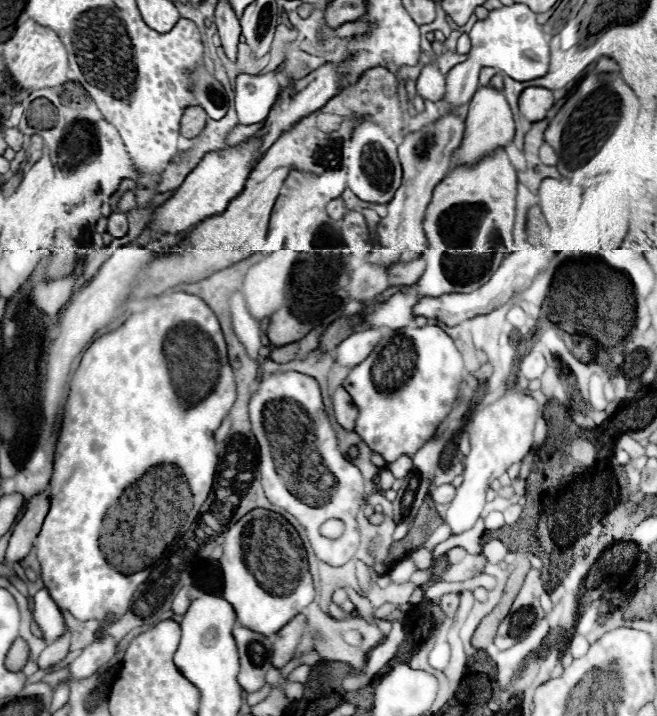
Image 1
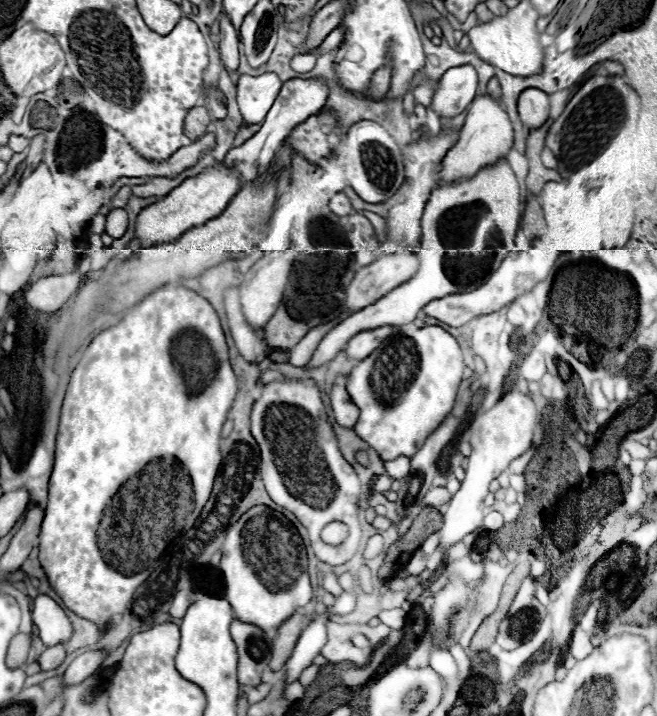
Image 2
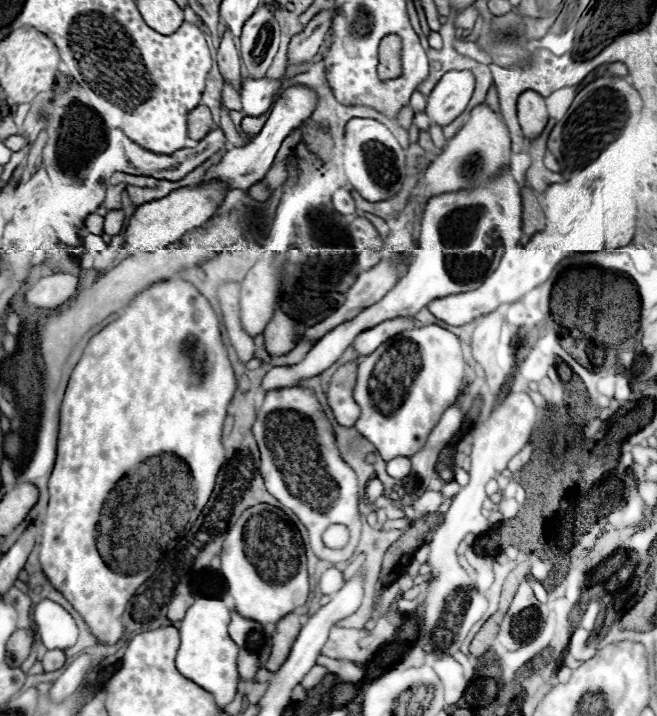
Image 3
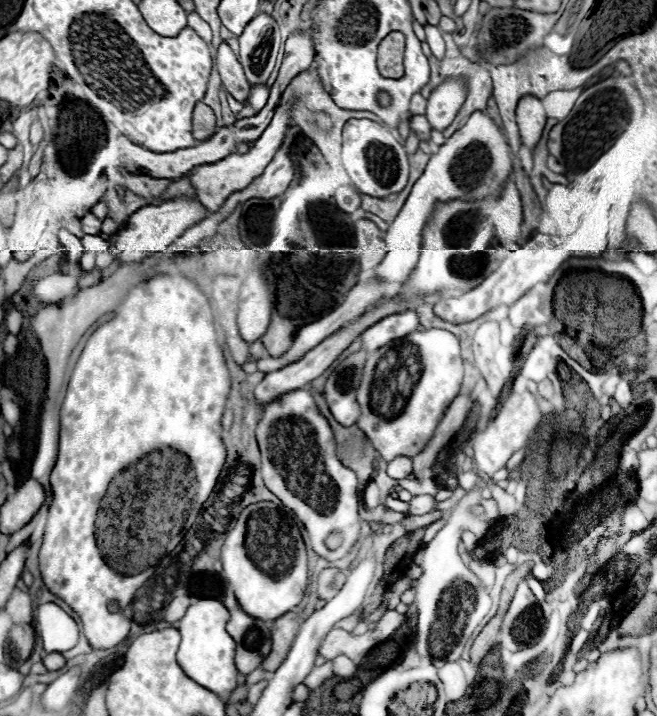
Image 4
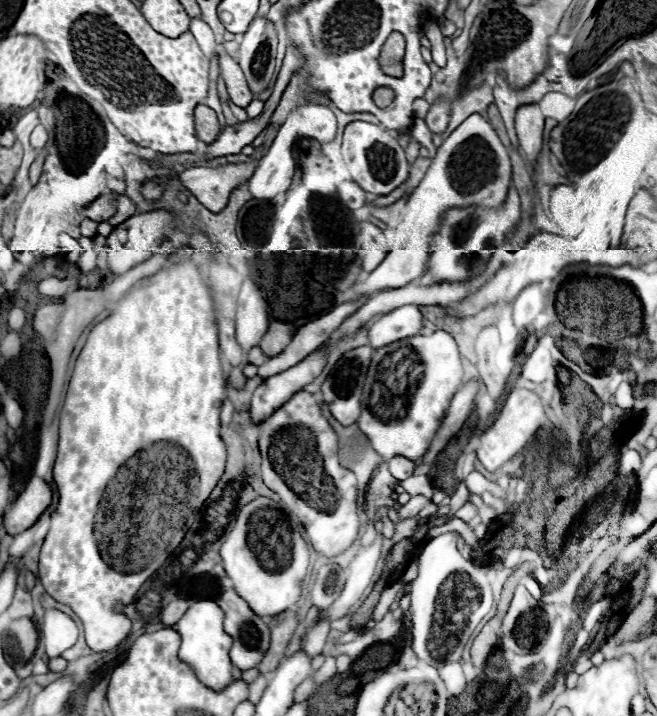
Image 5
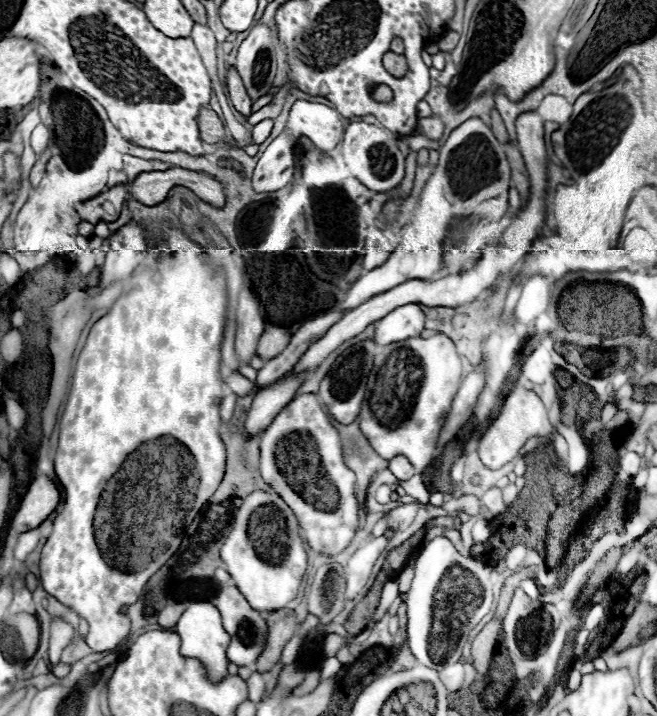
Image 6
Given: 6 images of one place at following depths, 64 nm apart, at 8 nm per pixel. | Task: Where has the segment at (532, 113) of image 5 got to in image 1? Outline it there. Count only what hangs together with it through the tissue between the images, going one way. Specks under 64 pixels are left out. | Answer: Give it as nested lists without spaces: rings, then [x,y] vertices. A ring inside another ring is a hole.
[[[530,86],[520,94],[520,112],[530,122],[538,122],[540,118],[544,118],[552,104],[554,104],[552,90],[542,86]]]

